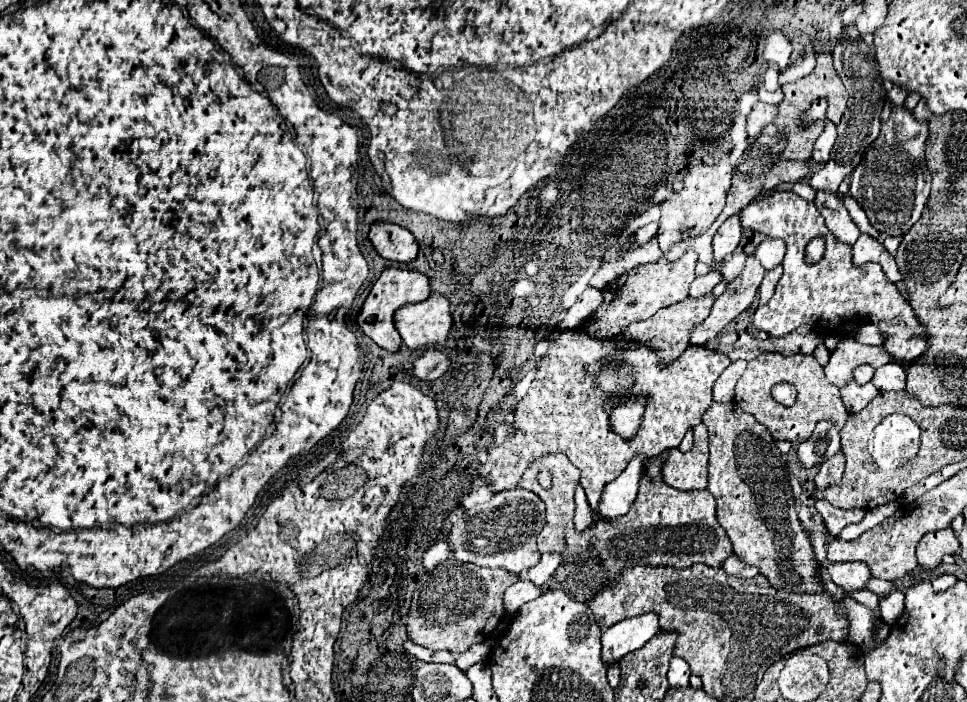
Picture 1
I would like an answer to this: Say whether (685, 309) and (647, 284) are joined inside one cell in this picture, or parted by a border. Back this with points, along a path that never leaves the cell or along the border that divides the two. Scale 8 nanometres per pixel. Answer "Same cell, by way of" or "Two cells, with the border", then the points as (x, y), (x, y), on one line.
Two cells, with the border (620, 332), (628, 324), (648, 320), (648, 318), (655, 316), (656, 312), (659, 312), (662, 308), (667, 308), (689, 296)

